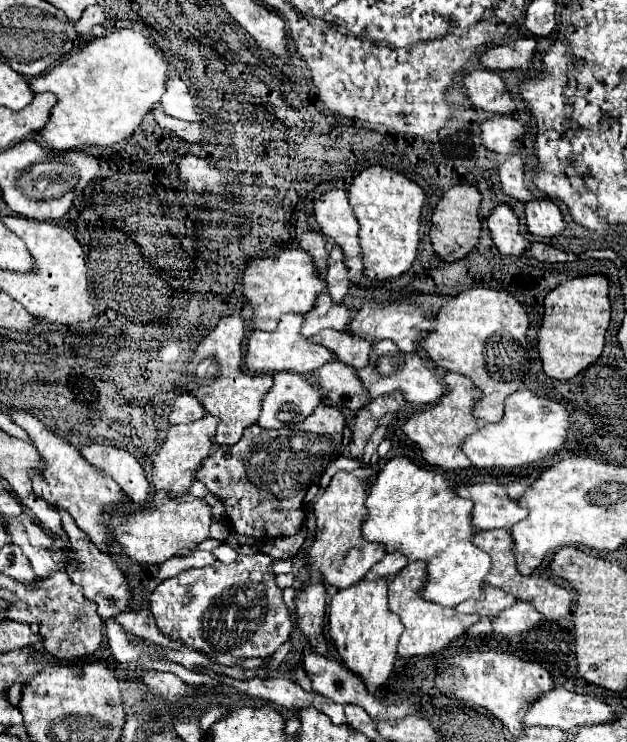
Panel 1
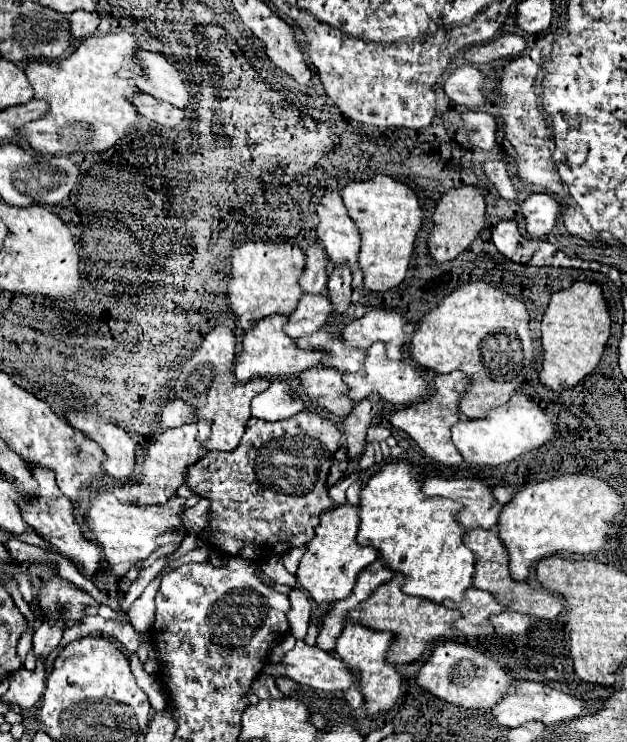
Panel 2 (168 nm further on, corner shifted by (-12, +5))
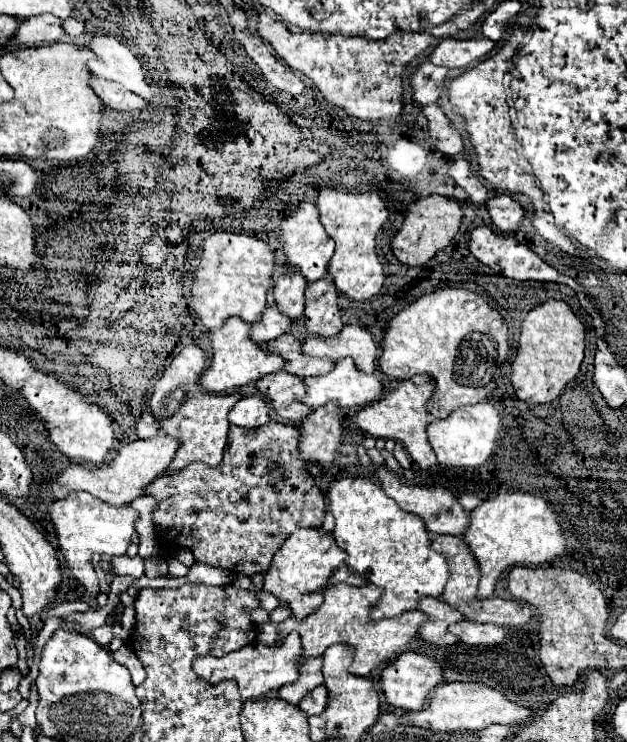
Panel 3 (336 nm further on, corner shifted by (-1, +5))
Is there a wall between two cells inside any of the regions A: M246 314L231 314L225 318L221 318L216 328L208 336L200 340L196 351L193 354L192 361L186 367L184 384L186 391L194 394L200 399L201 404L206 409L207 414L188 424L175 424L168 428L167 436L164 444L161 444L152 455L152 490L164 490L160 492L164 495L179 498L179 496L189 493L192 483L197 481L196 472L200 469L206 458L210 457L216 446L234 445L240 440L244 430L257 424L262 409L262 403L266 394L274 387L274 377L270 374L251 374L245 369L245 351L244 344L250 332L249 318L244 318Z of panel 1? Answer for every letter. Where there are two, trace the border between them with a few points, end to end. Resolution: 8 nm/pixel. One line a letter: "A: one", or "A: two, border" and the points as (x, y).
A: two, border (207, 414), (215, 415), (220, 421), (212, 439), (216, 445)

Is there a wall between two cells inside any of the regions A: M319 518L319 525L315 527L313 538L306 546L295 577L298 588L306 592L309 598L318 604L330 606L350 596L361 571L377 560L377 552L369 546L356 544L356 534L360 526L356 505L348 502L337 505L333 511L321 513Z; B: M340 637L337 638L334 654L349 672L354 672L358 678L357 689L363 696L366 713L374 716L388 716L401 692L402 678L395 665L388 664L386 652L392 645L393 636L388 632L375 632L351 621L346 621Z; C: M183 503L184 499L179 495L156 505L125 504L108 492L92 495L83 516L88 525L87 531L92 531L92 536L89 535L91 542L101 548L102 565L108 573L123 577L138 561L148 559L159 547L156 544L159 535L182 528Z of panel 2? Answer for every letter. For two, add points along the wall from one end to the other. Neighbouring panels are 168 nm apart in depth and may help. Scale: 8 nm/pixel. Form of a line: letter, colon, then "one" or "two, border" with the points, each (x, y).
A: one
B: one
C: one

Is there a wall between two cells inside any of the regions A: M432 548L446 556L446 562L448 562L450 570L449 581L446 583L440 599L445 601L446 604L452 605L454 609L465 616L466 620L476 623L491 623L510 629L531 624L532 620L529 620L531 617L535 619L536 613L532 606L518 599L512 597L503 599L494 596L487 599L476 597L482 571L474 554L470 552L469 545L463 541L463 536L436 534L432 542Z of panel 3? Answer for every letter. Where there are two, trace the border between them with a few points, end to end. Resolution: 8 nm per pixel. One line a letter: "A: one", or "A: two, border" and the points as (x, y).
A: one

